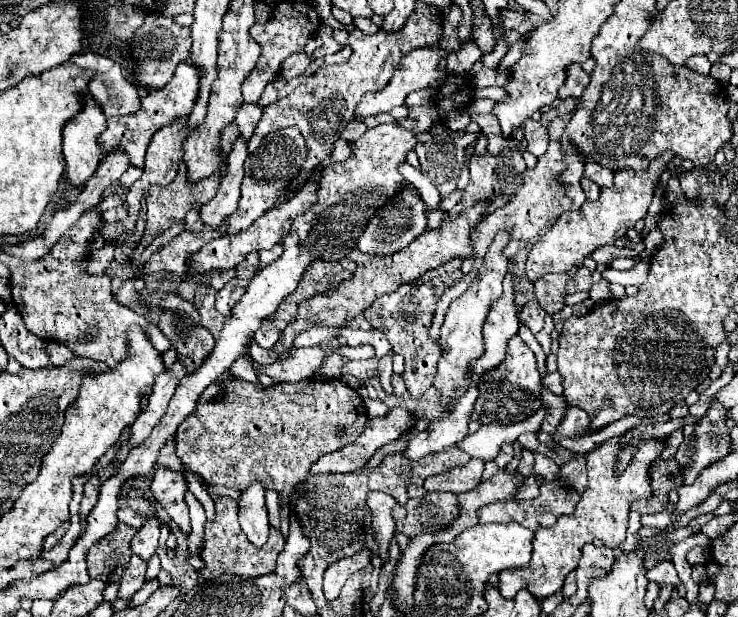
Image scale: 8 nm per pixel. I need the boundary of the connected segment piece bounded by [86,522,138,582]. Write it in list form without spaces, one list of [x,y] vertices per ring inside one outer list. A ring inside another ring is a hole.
[[[118,522],[118,526],[114,528],[112,534],[108,534],[106,538],[102,538],[102,542],[96,542],[86,556],[88,562],[88,572],[92,578],[102,578],[108,580],[106,574],[114,574],[110,576],[110,582],[118,582],[124,568],[130,562],[130,540],[134,538],[138,530]]]

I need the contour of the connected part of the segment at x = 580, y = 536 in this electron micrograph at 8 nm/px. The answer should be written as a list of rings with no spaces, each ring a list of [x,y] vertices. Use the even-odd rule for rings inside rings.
[[[610,438],[600,448],[586,454],[586,470],[588,470],[588,486],[582,492],[582,498],[574,510],[574,514],[558,518],[558,522],[550,528],[538,528],[534,534],[534,550],[532,560],[526,568],[518,570],[502,570],[500,572],[500,584],[498,590],[504,598],[514,598],[516,592],[522,588],[530,590],[536,598],[546,598],[558,592],[564,584],[564,578],[578,566],[582,546],[586,542],[592,542],[594,538],[600,538],[606,546],[616,548],[626,540],[626,528],[628,528],[628,512],[630,504],[638,498],[652,496],[650,488],[650,466],[652,462],[662,454],[666,448],[664,440],[642,440],[632,438],[632,446],[636,446],[636,454],[632,458],[632,464],[624,472],[616,472],[616,460],[622,448],[622,438]]]

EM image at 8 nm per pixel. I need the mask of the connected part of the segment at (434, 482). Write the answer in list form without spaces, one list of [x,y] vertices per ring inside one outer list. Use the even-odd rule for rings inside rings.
[[[470,460],[466,466],[458,466],[452,468],[448,474],[440,474],[440,476],[430,476],[424,482],[426,492],[468,492],[474,490],[480,484],[482,478],[482,470],[484,470],[484,462],[482,460]]]

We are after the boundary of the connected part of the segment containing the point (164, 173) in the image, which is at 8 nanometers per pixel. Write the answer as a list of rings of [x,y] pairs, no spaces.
[[[168,124],[168,126],[160,128],[160,130],[152,136],[152,142],[150,142],[148,152],[146,152],[144,174],[142,174],[140,180],[136,180],[136,182],[130,186],[130,190],[128,190],[128,194],[126,194],[126,202],[128,202],[128,206],[130,206],[130,208],[128,208],[128,218],[126,218],[122,224],[104,224],[102,236],[104,236],[105,241],[110,241],[117,245],[120,232],[122,232],[124,228],[128,228],[128,230],[134,228],[134,224],[137,223],[139,218],[141,200],[144,198],[146,192],[148,192],[150,186],[154,186],[154,184],[166,186],[166,184],[170,184],[170,182],[174,180],[174,176],[176,176],[176,172],[178,172],[178,160],[182,158],[182,150],[184,150],[184,148],[182,148],[182,142],[174,142],[174,134],[176,134],[176,132],[174,132],[174,130],[170,128],[170,124]]]

